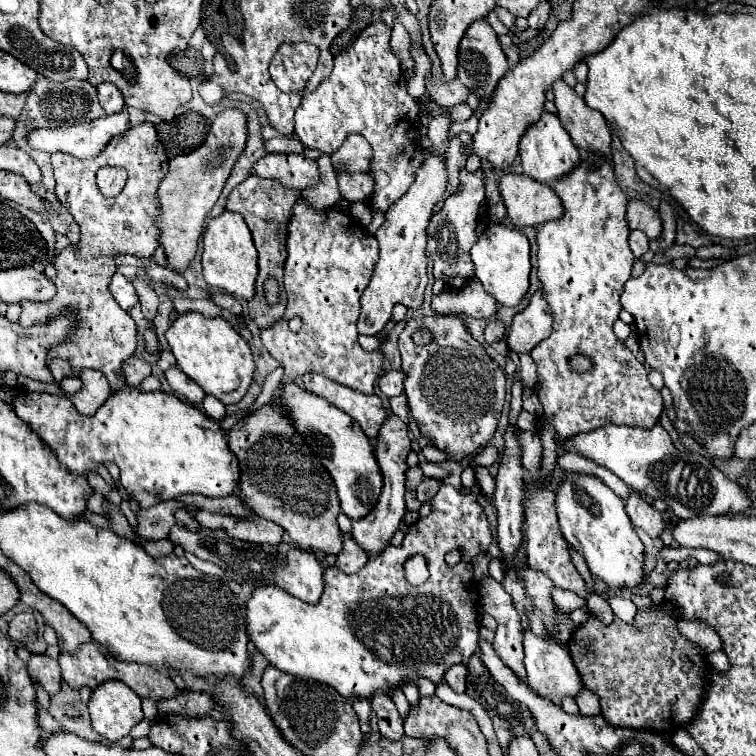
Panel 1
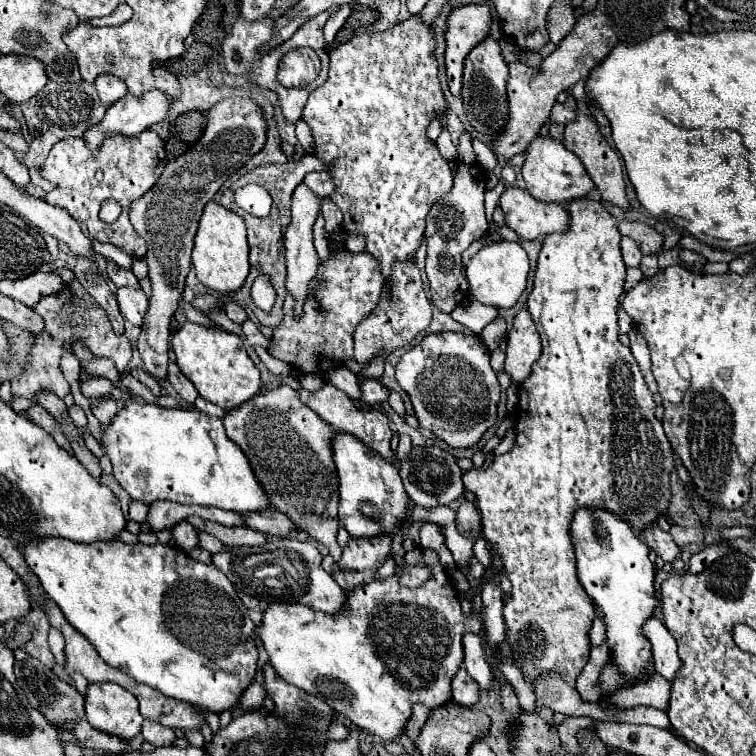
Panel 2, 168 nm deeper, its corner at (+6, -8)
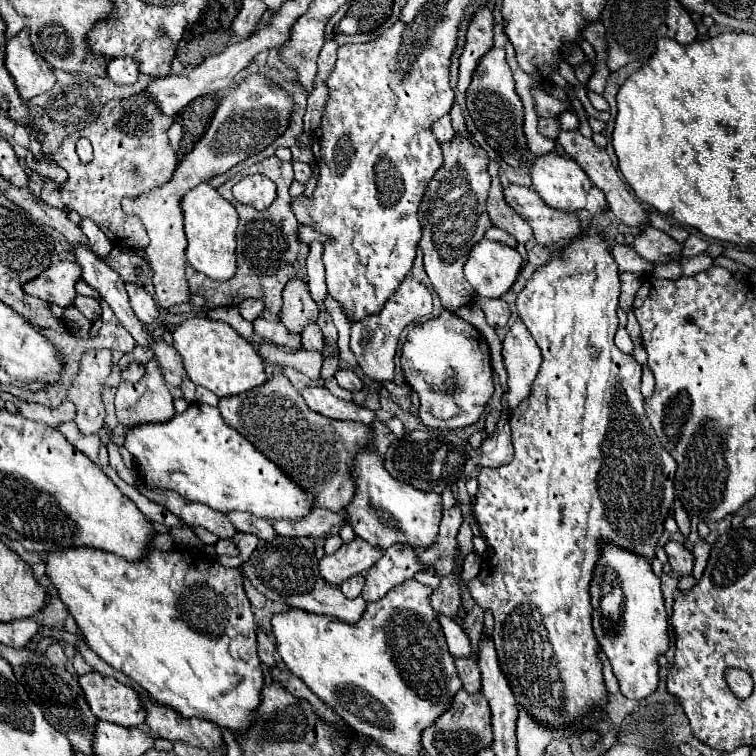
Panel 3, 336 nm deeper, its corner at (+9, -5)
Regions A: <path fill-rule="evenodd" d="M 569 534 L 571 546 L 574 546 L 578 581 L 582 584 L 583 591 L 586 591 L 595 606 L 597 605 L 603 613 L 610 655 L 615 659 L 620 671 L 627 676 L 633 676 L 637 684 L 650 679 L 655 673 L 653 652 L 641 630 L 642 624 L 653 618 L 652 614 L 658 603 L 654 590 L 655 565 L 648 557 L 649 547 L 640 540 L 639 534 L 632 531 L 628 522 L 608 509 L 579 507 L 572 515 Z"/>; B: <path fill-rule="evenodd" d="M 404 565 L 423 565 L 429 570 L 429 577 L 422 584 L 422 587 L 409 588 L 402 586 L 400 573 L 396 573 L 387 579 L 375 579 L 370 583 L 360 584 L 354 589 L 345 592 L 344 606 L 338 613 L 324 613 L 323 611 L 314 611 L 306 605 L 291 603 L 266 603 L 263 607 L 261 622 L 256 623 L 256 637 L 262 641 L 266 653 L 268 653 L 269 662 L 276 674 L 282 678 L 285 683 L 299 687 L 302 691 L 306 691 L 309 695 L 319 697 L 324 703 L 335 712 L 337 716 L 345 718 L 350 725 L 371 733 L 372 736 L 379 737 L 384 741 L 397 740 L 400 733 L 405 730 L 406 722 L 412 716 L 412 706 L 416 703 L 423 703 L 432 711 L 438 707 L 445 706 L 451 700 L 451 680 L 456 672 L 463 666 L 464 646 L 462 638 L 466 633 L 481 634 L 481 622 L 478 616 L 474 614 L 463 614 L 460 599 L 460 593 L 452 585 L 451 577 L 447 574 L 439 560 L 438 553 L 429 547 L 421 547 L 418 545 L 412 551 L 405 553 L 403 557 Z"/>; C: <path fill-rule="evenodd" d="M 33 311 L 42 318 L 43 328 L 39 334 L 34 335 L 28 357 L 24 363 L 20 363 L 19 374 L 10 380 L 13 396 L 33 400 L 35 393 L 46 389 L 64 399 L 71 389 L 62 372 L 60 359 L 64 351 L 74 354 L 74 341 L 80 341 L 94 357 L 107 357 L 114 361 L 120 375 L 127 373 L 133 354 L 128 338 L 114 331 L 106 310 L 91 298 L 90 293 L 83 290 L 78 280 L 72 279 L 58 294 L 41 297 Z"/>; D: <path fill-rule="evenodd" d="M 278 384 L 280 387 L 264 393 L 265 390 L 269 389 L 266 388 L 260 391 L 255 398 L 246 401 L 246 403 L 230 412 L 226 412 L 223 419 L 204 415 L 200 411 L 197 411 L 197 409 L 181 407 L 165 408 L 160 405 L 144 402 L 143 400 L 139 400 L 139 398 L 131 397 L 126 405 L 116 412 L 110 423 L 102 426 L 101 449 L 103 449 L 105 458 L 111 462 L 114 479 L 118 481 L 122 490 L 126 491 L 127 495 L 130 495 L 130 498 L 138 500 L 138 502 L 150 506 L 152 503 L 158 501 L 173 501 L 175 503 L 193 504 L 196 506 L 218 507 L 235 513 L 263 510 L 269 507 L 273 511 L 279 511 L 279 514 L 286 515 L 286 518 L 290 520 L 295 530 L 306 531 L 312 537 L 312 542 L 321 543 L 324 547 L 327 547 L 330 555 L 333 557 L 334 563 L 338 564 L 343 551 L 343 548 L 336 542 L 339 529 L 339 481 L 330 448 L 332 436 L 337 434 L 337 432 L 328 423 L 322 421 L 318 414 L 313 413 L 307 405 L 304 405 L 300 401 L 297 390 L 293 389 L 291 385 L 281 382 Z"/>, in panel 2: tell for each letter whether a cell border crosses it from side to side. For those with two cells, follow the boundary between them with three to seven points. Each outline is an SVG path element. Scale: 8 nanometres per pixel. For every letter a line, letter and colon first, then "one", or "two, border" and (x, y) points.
A: one
B: one
C: one
D: two, border (223, 419), (222, 424), (225, 434), (241, 450), (253, 477), (265, 495), (268, 506)

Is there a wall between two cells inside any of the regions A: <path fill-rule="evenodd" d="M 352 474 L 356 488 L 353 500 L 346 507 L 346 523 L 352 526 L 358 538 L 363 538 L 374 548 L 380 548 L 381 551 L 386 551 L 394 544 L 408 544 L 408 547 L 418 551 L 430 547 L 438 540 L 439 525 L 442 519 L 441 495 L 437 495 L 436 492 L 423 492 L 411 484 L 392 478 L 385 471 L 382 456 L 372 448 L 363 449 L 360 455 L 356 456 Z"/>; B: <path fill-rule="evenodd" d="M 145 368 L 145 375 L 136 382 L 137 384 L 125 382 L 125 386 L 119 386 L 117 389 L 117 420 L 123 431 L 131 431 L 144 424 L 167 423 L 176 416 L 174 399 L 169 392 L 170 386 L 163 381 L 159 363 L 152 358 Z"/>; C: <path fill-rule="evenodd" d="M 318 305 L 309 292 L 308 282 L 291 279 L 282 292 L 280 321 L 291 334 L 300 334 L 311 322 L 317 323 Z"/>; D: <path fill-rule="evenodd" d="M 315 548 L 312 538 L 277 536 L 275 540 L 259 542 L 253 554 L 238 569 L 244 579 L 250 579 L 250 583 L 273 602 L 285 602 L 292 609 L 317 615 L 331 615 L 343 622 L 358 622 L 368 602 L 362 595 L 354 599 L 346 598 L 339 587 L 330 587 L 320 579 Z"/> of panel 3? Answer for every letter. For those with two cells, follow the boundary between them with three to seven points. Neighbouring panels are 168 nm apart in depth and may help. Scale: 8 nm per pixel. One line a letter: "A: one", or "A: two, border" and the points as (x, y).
A: one
B: one
C: one
D: one

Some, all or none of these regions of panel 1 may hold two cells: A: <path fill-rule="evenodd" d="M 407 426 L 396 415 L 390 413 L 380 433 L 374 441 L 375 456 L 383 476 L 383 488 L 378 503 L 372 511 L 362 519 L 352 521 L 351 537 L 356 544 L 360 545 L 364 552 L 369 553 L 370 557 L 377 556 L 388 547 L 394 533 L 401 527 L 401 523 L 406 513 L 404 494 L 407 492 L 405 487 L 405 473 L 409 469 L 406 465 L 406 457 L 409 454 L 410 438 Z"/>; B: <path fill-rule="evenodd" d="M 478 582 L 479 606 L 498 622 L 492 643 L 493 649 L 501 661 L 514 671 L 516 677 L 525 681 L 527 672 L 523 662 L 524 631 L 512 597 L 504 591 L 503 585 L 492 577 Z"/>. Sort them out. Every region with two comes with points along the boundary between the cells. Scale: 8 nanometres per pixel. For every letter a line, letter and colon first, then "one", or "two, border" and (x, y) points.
A: one
B: one

